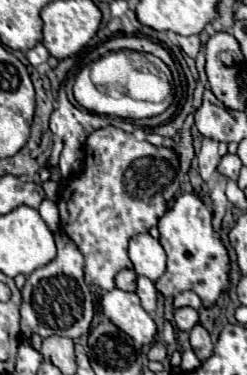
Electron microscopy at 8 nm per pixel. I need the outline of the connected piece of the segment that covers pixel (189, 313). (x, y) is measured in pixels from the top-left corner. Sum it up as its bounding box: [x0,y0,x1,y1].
[174,306,198,332]

